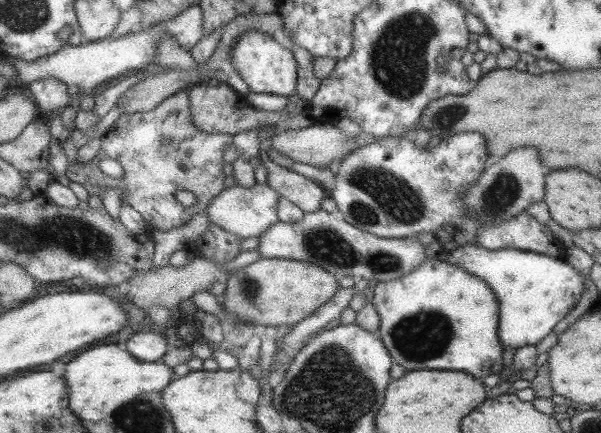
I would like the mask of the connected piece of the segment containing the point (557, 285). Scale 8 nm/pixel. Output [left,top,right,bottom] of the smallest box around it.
[445,242,585,349]

